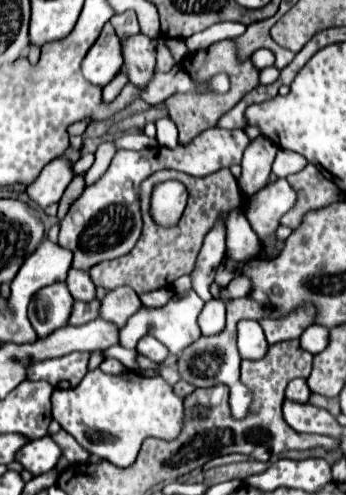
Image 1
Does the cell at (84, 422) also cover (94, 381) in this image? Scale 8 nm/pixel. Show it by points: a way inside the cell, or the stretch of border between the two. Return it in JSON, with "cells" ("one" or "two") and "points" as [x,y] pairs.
{"cells":"one","points":[[92,402]]}

